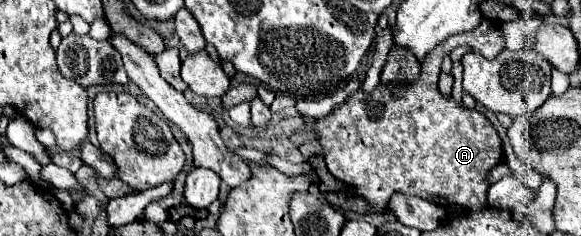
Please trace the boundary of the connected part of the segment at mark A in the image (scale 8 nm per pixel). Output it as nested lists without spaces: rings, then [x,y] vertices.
[[[483,18],[475,30],[451,36],[447,38],[447,42],[431,50],[431,54],[427,54],[427,58],[421,62],[421,78],[413,86],[379,84],[371,92],[371,96],[359,90],[351,94],[345,104],[337,106],[329,116],[319,118],[315,122],[315,132],[325,150],[325,164],[329,172],[337,180],[355,186],[357,192],[363,198],[367,198],[377,212],[385,210],[393,192],[403,192],[425,200],[435,200],[437,196],[443,196],[467,210],[479,210],[487,206],[489,184],[485,182],[485,174],[503,158],[501,138],[485,116],[461,116],[461,108],[453,100],[443,100],[443,96],[437,90],[443,58],[463,44],[469,46],[473,52],[479,52],[487,60],[495,60],[495,56],[499,56],[499,52],[505,50],[501,26],[489,18]]]

